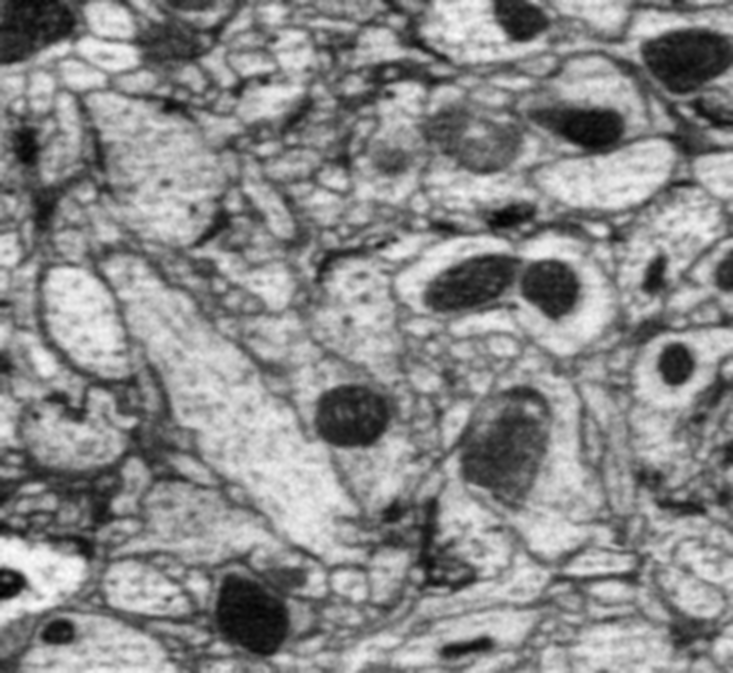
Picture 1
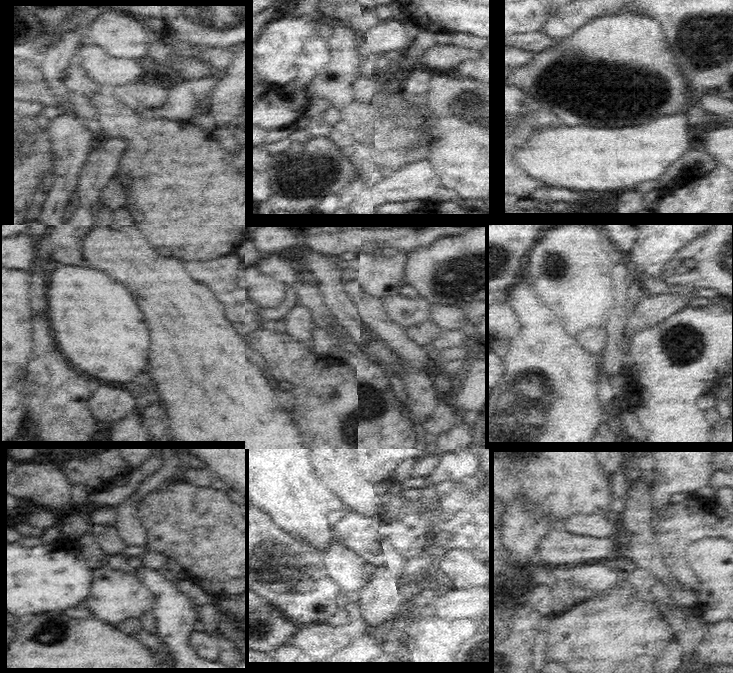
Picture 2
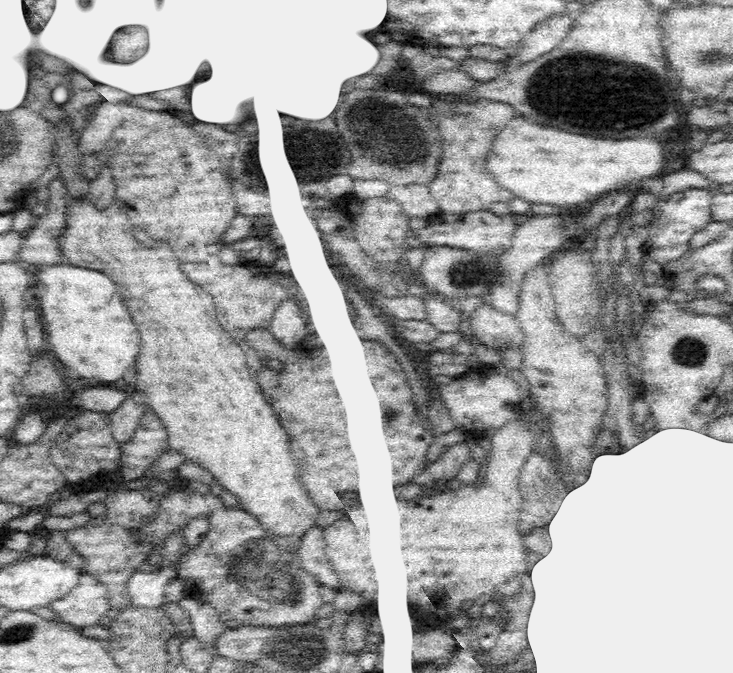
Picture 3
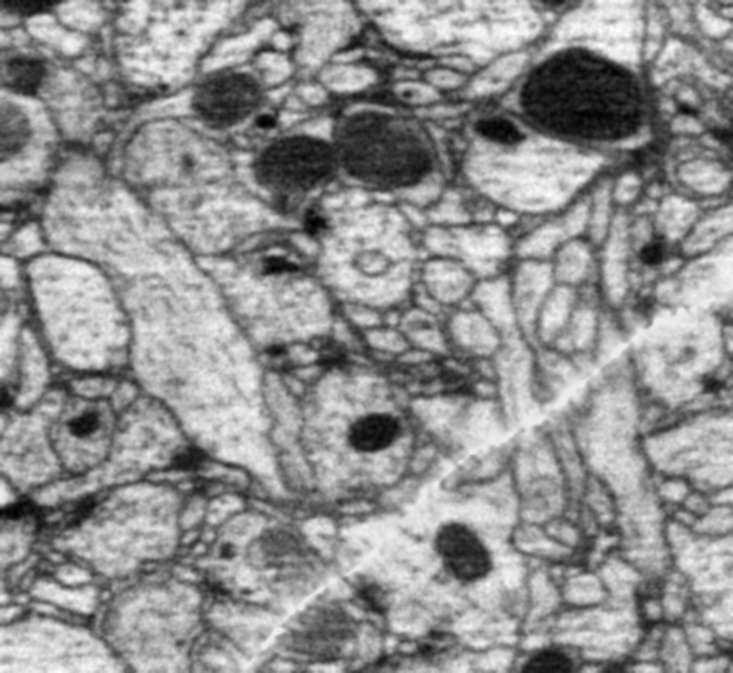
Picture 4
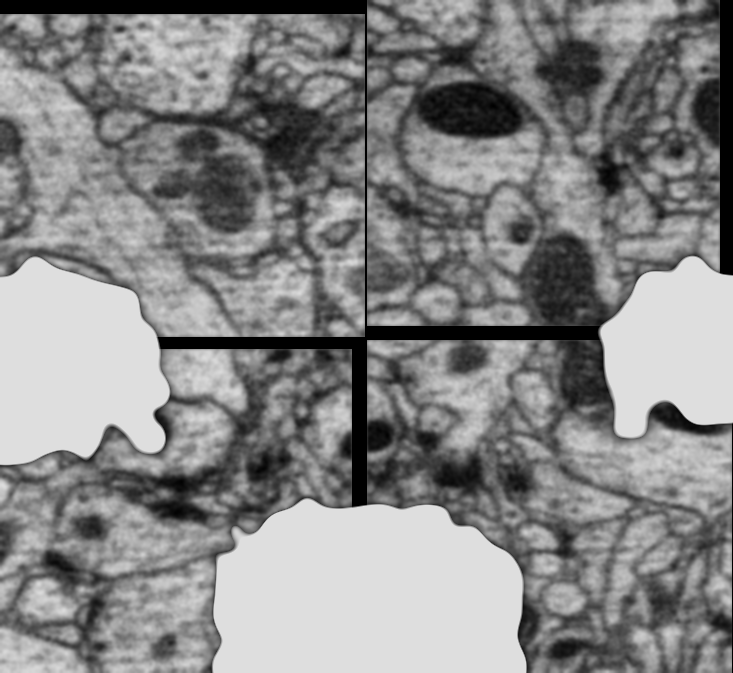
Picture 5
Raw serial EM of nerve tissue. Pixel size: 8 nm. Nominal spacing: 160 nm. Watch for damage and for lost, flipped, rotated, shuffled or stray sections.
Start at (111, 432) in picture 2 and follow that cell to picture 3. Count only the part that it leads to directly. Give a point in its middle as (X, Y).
(125, 422)

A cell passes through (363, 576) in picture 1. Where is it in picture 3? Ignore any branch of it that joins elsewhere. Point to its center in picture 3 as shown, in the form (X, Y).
(312, 551)

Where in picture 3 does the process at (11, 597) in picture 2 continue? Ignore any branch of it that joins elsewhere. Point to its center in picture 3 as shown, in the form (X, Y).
(21, 586)

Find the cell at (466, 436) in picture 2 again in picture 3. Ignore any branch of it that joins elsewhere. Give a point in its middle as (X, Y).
(445, 469)

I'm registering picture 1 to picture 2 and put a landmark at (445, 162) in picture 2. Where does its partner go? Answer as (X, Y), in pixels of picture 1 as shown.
(428, 184)

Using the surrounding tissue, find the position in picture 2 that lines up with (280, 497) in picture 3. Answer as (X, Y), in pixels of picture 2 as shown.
(298, 488)

